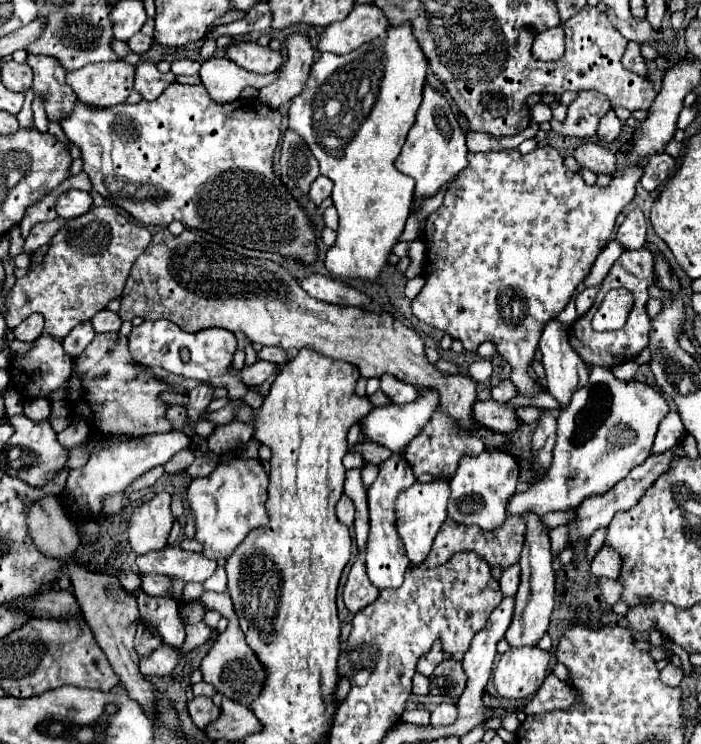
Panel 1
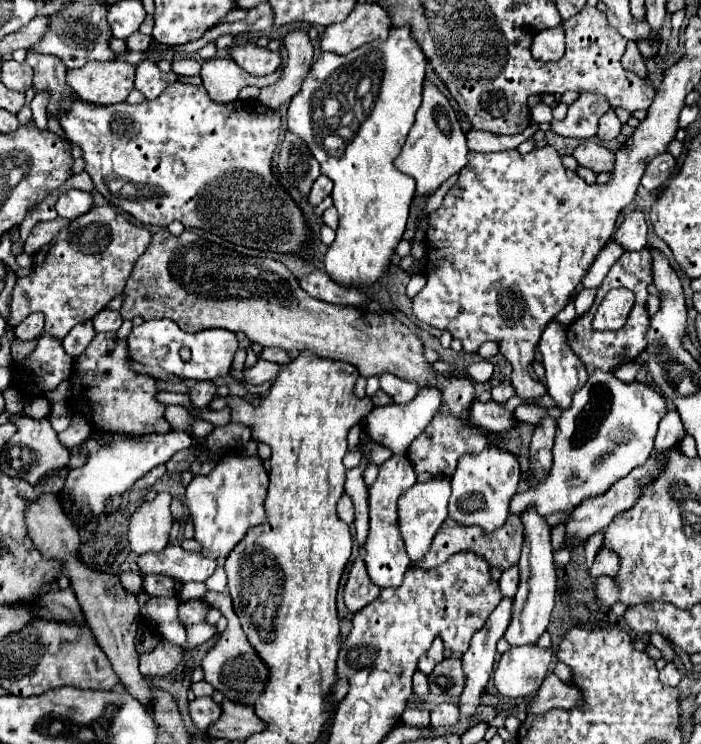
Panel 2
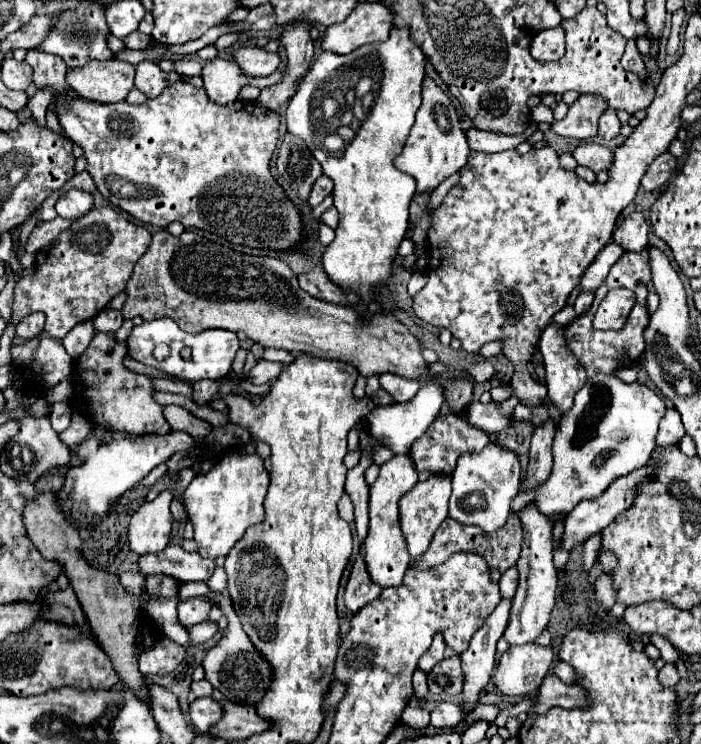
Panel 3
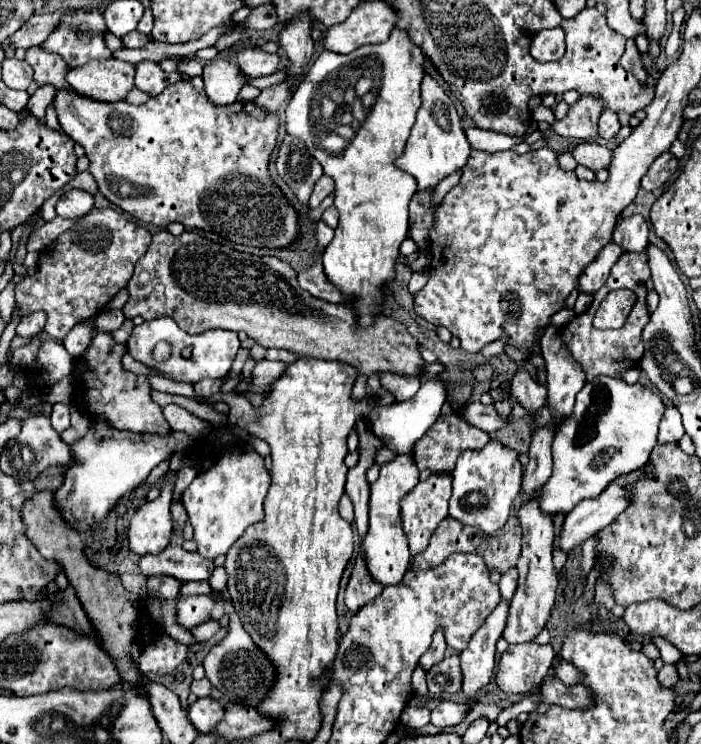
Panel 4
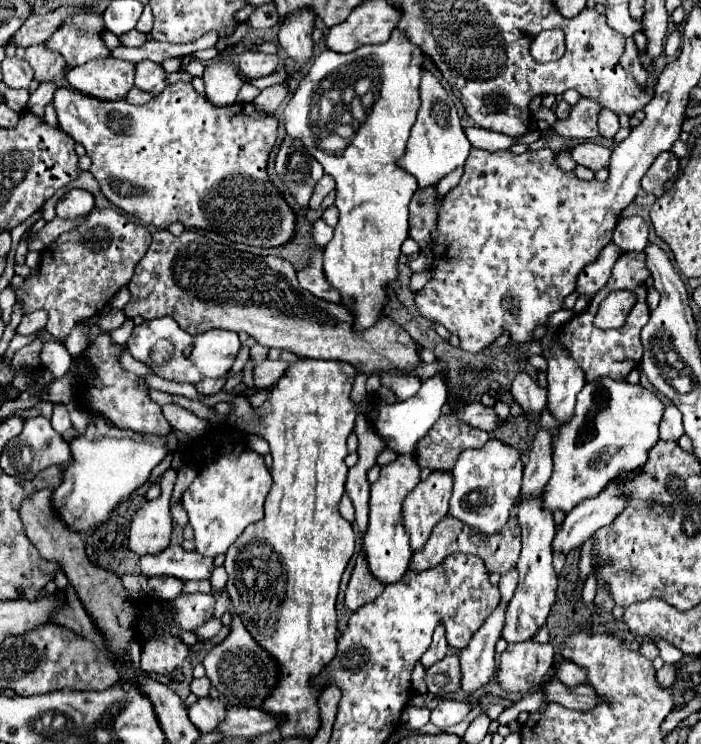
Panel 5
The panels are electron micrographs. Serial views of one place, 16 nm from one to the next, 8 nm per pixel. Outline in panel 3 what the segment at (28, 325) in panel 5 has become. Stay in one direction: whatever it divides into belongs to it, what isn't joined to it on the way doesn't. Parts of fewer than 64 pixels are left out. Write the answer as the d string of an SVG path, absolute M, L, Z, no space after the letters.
M36 312L26 316L18 326L16 326L16 336L22 340L32 340L36 336L40 336L44 330L44 314Z

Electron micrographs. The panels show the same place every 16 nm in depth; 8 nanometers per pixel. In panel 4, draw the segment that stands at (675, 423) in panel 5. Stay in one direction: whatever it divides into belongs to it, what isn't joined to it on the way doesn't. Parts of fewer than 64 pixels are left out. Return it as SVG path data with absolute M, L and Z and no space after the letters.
M674 406L666 408L666 414L660 422L660 432L658 432L658 442L660 444L670 444L670 442L678 442L684 436L684 426L682 426L682 418L680 412L676 412Z

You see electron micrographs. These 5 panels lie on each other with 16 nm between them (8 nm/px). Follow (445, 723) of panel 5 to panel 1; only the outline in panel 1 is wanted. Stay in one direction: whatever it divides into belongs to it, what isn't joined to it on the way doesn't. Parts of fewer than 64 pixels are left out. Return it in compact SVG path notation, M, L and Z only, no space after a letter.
M440 704L432 710L432 724L434 726L448 726L456 720L456 706L454 704Z

